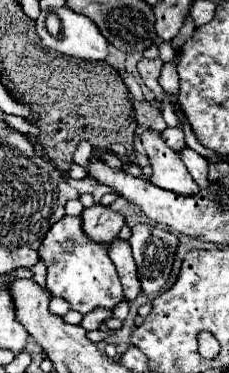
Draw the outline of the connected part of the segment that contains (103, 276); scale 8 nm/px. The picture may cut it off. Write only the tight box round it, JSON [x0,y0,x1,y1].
[44,215,124,315]

